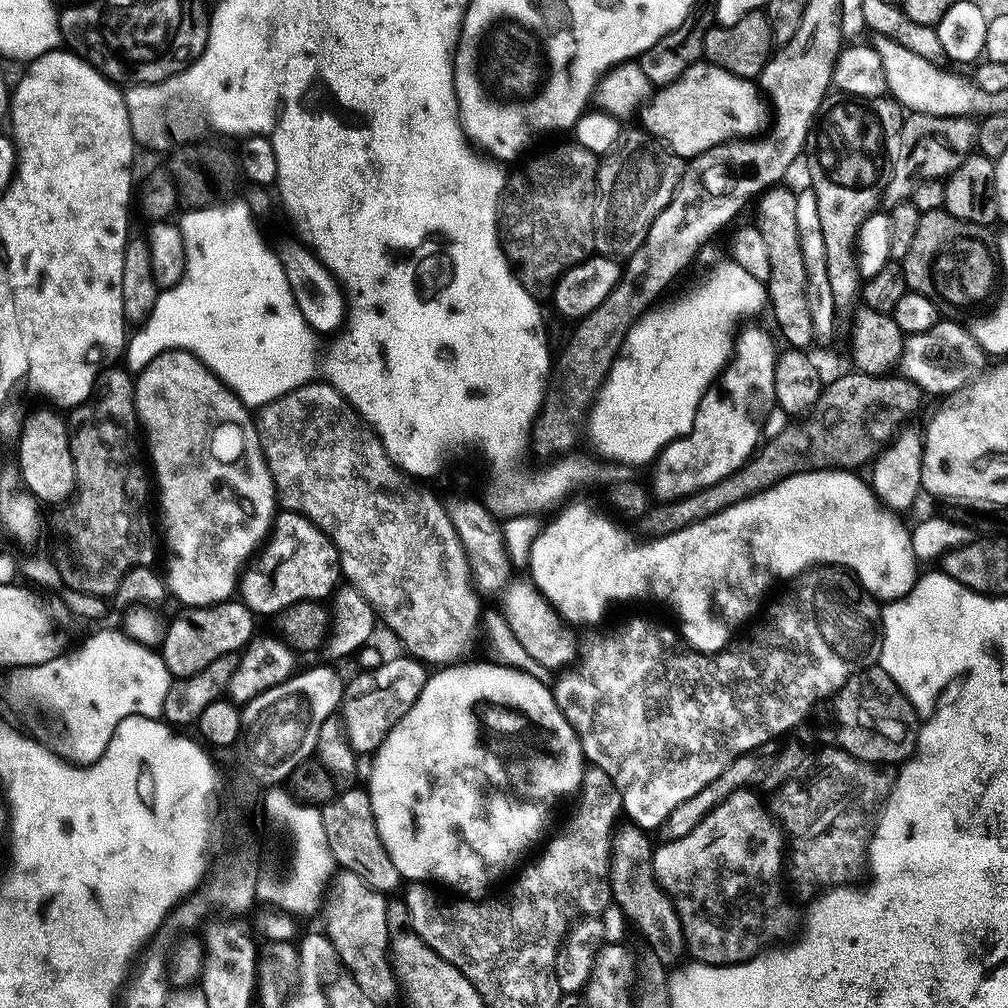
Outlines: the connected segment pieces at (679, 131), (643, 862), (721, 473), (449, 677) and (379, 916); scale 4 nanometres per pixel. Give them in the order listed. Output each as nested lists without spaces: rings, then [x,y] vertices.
[[[697,62],[674,82],[657,87],[640,109],[638,120],[654,139],[661,140],[659,143],[667,151],[700,158],[719,144],[755,137],[766,124],[766,100],[753,81],[738,78],[713,64]]]
[[[628,822],[617,827],[612,837],[612,862],[610,864],[610,882],[612,883],[612,904],[620,908],[627,923],[644,939],[649,948],[651,959],[661,966],[679,965],[680,955],[685,955],[684,935],[678,914],[660,883],[656,881],[652,853],[654,843],[647,831]]]
[[[748,328],[735,337],[735,349],[722,372],[724,380],[724,393],[720,400],[716,400],[712,405],[705,407],[702,412],[702,426],[704,429],[697,431],[683,441],[684,449],[680,452],[680,464],[668,464],[664,468],[664,480],[656,484],[660,492],[665,492],[668,498],[689,496],[709,488],[739,472],[753,459],[756,447],[760,444],[760,435],[764,432],[764,423],[768,420],[768,415],[772,412],[772,407],[777,407],[776,386],[778,379],[776,376],[776,365],[778,361],[778,351],[776,344],[772,341],[772,336],[764,328]]]
[[[463,663],[459,670],[436,670],[436,673],[431,673],[427,687],[420,694],[419,703],[410,706],[409,712],[398,721],[395,728],[390,729],[388,738],[381,742],[378,758],[373,762],[370,795],[374,822],[380,825],[382,846],[388,848],[390,862],[396,864],[405,881],[449,884],[461,897],[484,898],[491,893],[488,891],[491,890],[492,883],[499,876],[506,875],[512,867],[515,869],[525,859],[523,856],[543,838],[556,803],[571,792],[572,795],[579,793],[584,782],[586,761],[580,739],[557,706],[555,695],[550,694],[549,685],[532,679],[528,673],[510,670],[504,664],[468,663]]]
[[[337,871],[332,877],[332,883],[326,893],[326,903],[322,909],[324,916],[323,931],[326,933],[331,951],[336,952],[338,959],[344,963],[344,968],[350,979],[356,983],[356,989],[362,996],[370,998],[379,1006],[385,1006],[398,996],[398,981],[396,971],[392,968],[392,957],[388,950],[390,927],[388,928],[388,904],[385,893],[376,892],[366,881],[358,878],[353,872]]]

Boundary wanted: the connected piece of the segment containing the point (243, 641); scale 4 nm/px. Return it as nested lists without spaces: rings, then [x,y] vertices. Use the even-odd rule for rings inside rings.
[[[225,602],[211,608],[188,608],[173,615],[168,620],[168,629],[165,632],[163,629],[162,643],[158,648],[166,670],[173,678],[193,676],[200,670],[206,670],[206,666],[210,666],[216,658],[243,652],[257,631],[256,620],[257,617],[243,602]]]

